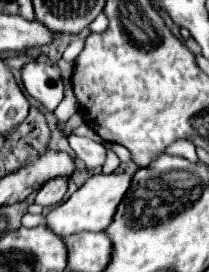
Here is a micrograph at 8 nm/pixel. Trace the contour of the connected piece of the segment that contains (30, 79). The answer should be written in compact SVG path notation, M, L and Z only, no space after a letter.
M31 62L21 70L21 80L29 96L41 102L49 112L53 112L63 100L65 86L59 76L59 70L49 64Z

